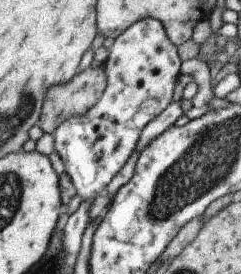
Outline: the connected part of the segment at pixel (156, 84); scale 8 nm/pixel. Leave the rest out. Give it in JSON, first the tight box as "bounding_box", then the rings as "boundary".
{"bounding_box":[51,19,180,202],"boundary":[[[156,19],[139,20],[113,40],[107,59],[102,65],[107,81],[100,98],[81,117],[62,121],[51,134],[54,141],[53,150],[63,162],[64,170],[75,188],[75,194],[81,200],[90,199],[92,202],[96,196],[104,194],[106,184],[132,154],[142,128],[171,103],[176,79],[180,75],[180,62],[176,47],[168,40],[162,24]]]}

